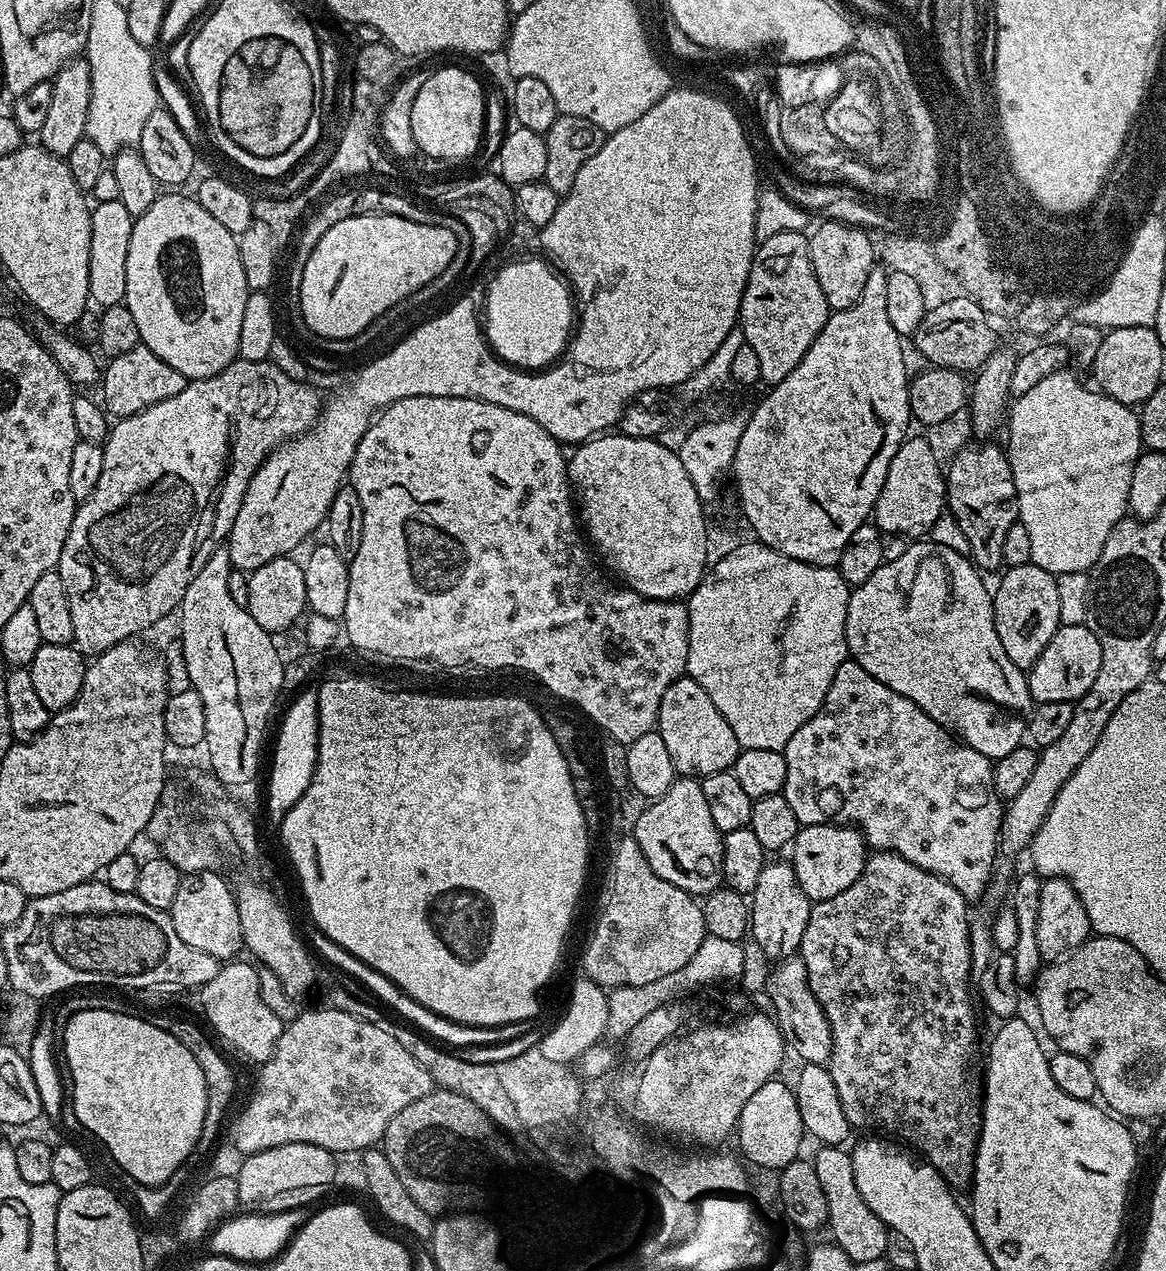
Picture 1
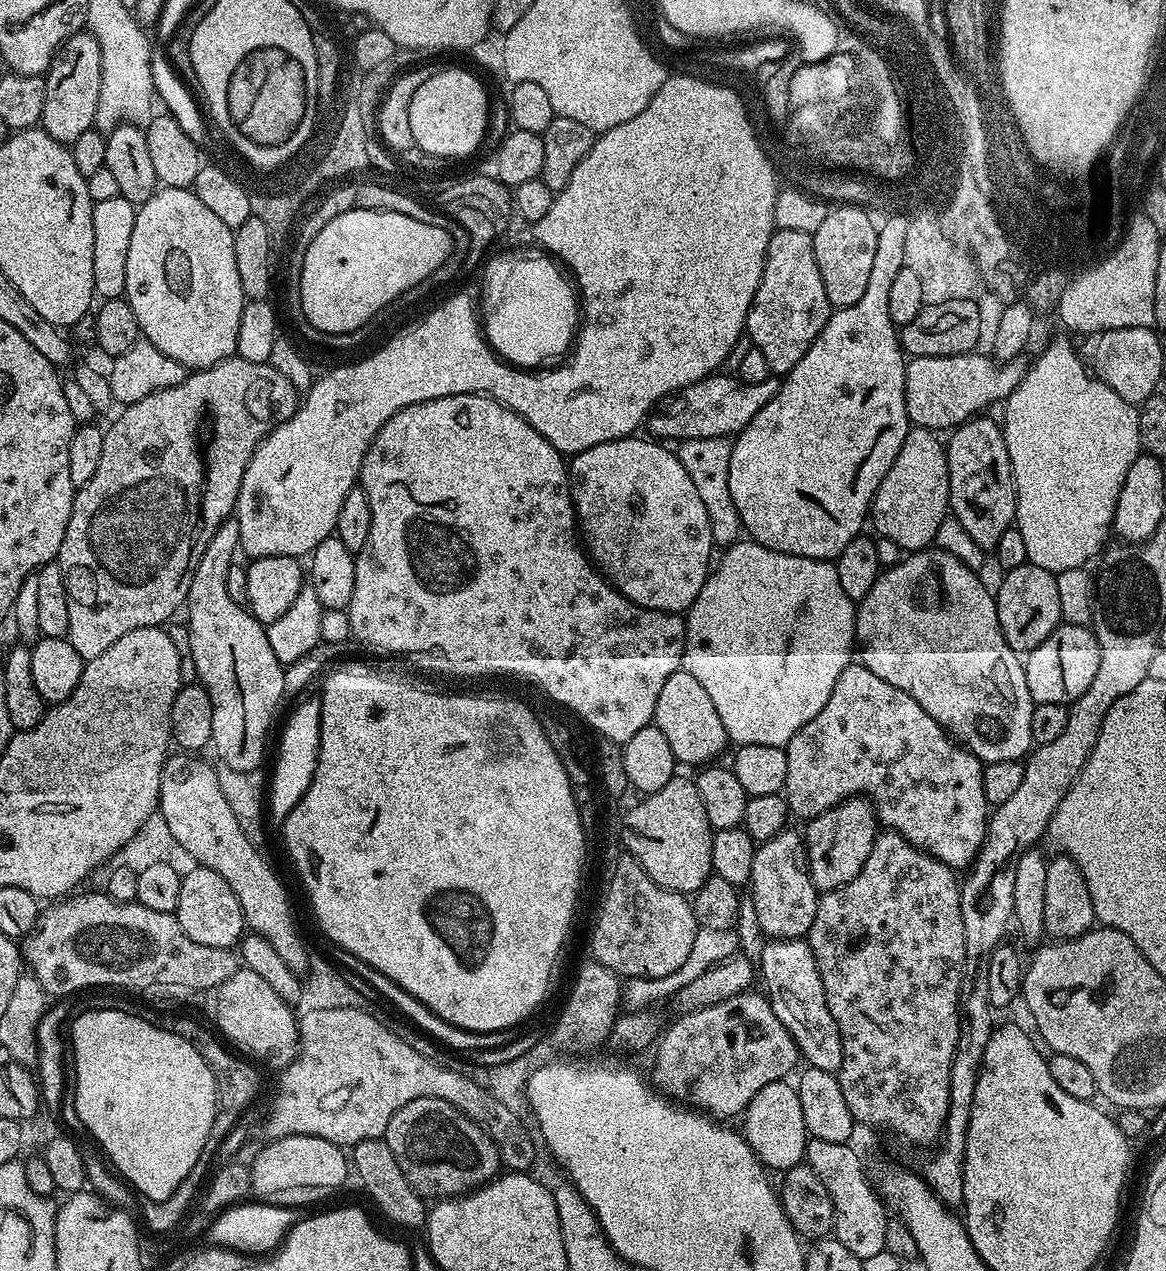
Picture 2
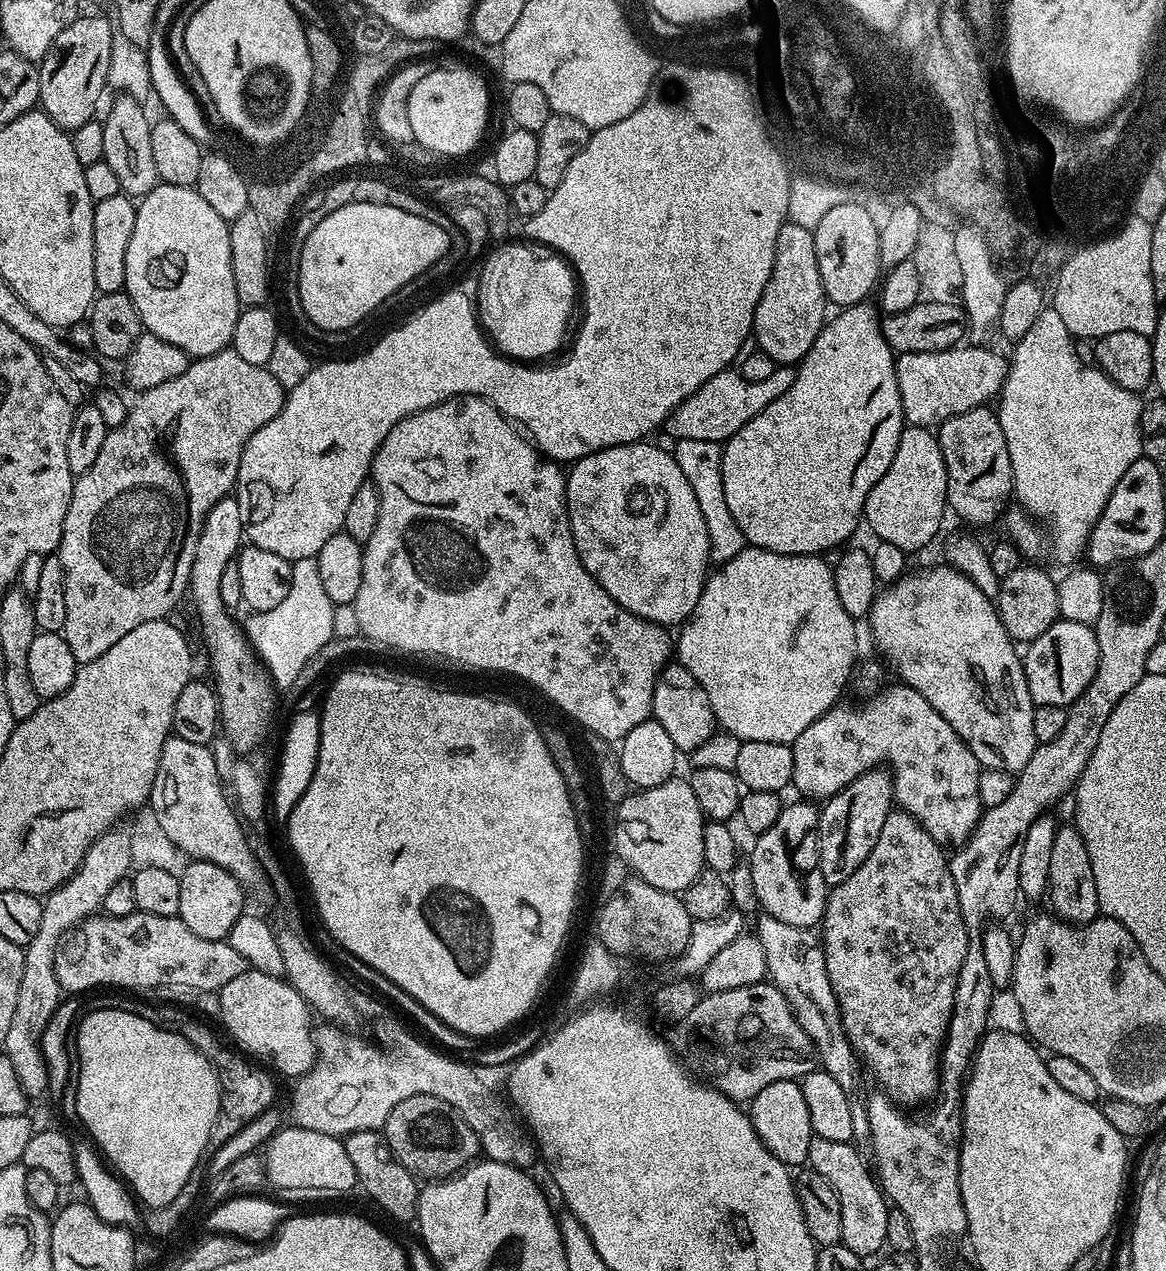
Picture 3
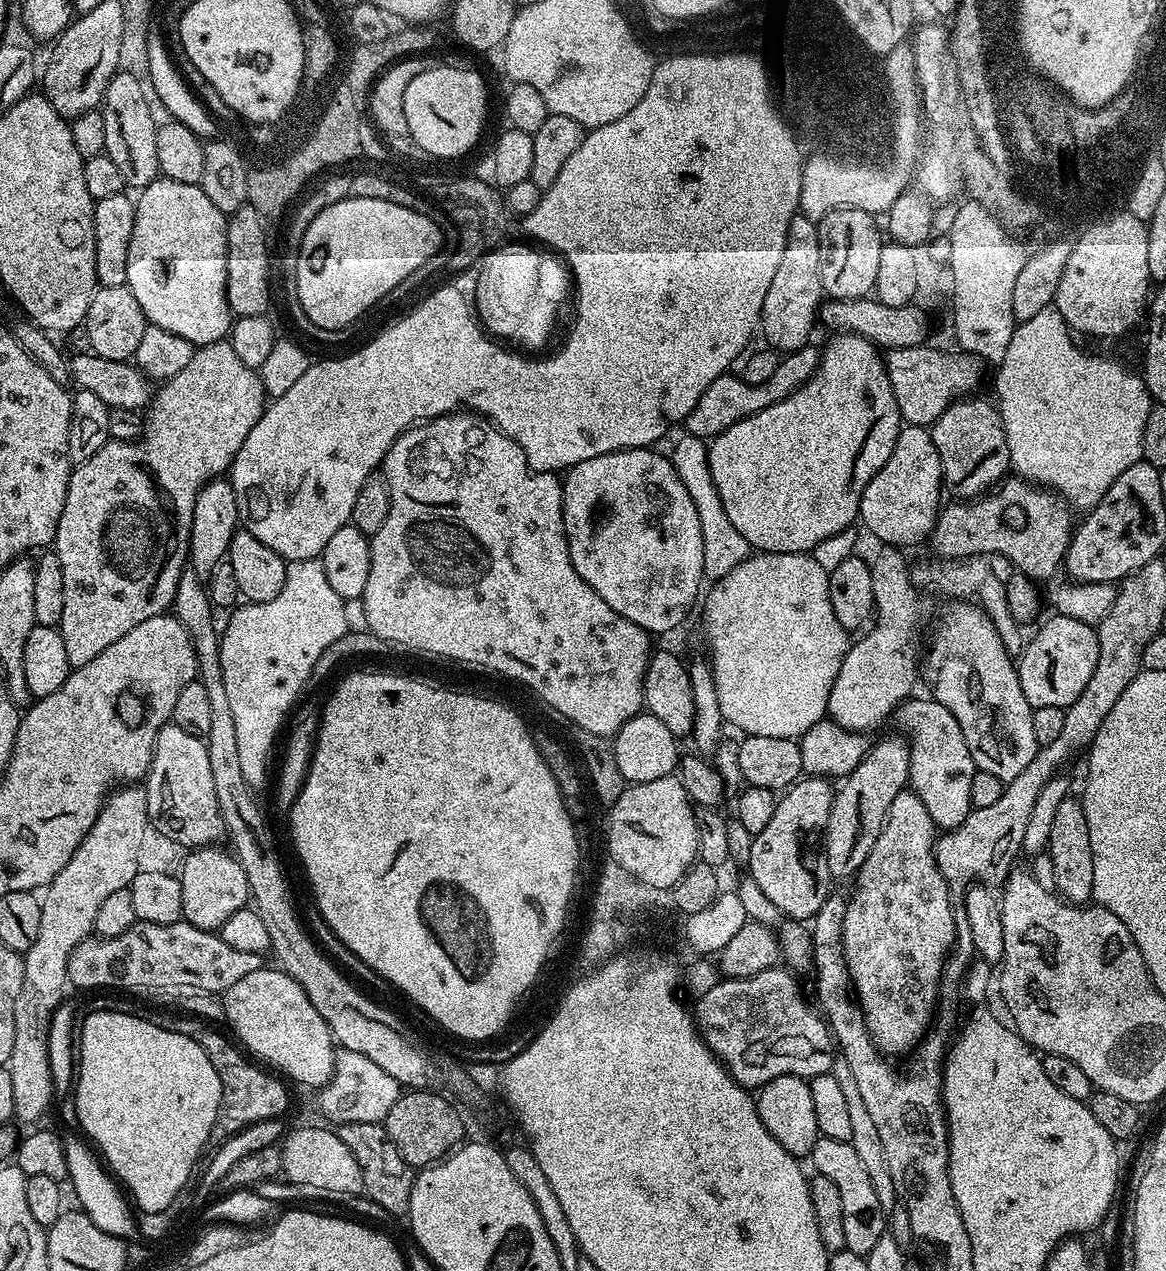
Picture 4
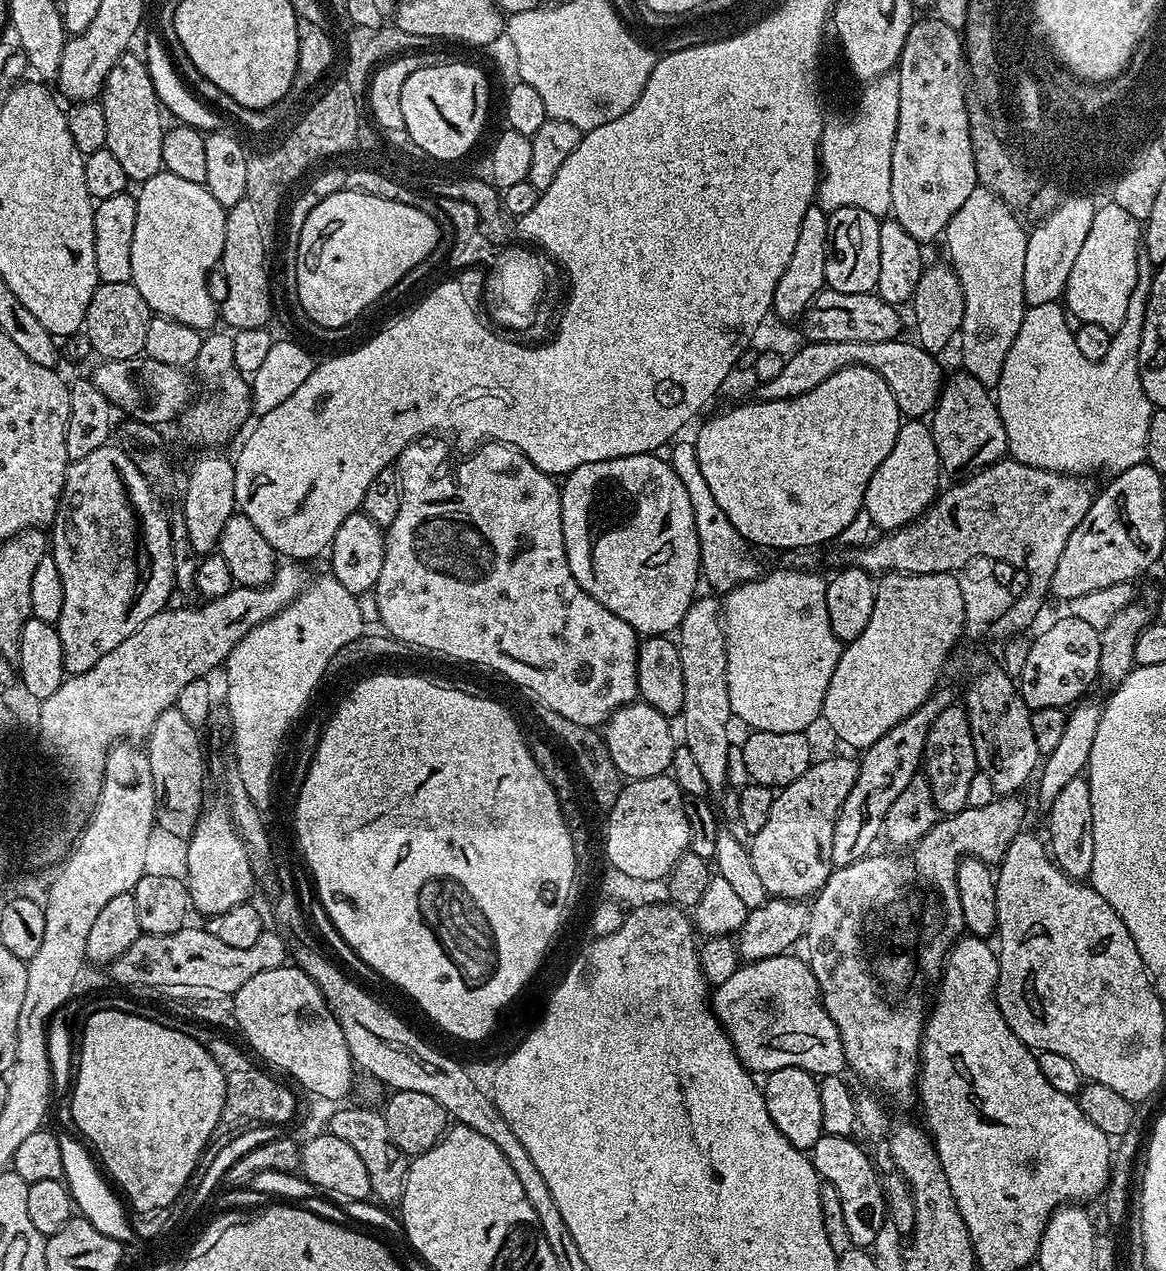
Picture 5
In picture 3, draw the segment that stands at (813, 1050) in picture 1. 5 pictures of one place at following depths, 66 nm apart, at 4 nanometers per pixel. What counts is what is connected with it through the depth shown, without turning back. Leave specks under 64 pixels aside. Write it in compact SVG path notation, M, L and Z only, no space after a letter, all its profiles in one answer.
M763 912L757 915L754 924L756 924L754 934L759 938L765 951L769 981L776 988L782 990L783 996L791 1006L795 1020L814 1042L819 1067L830 1074L830 1078L834 1079L834 1082L838 1082L838 1086L845 1091L846 1098L850 1102L850 1115L853 1117L853 1139L860 1144L867 1143L869 1141L869 1114L867 1103L862 1096L860 1098L858 1090L858 1072L856 1070L856 1068L858 1069L858 1057L841 1025L836 995L833 993L833 987L830 986L829 974L826 973L825 954L821 939L811 929L789 926L786 922L779 922L772 915L766 915Z

